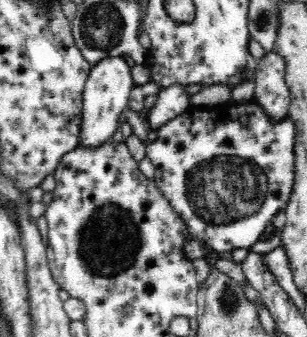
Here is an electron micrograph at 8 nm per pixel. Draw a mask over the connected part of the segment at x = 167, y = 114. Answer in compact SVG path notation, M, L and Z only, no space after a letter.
M174 84L158 92L154 106L146 114L145 123L151 131L158 131L168 125L174 118L182 115L190 106L190 95L185 86Z

